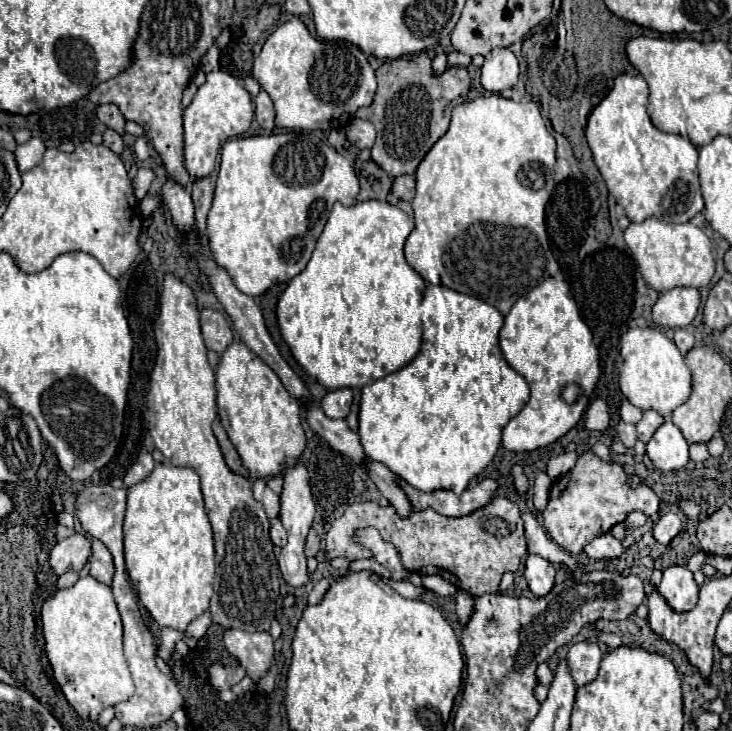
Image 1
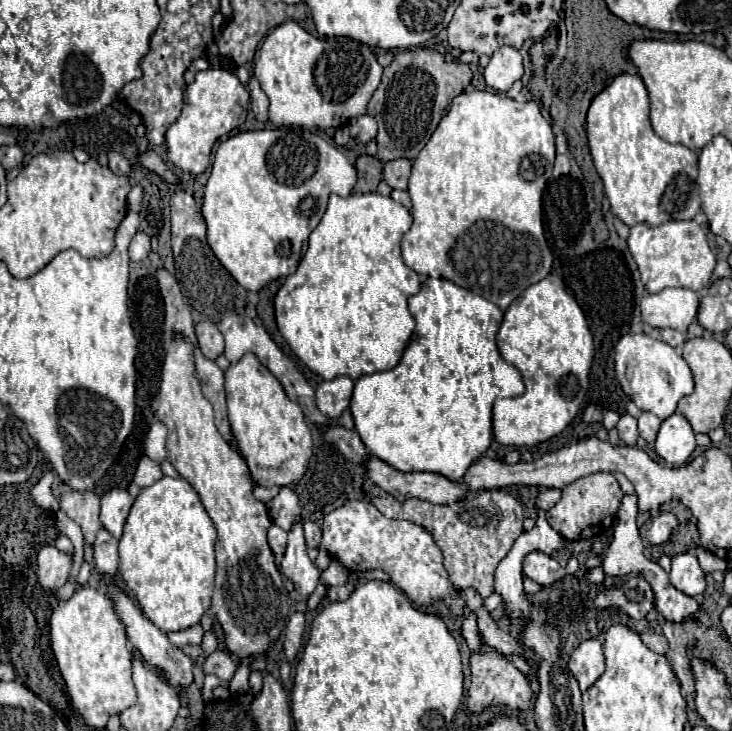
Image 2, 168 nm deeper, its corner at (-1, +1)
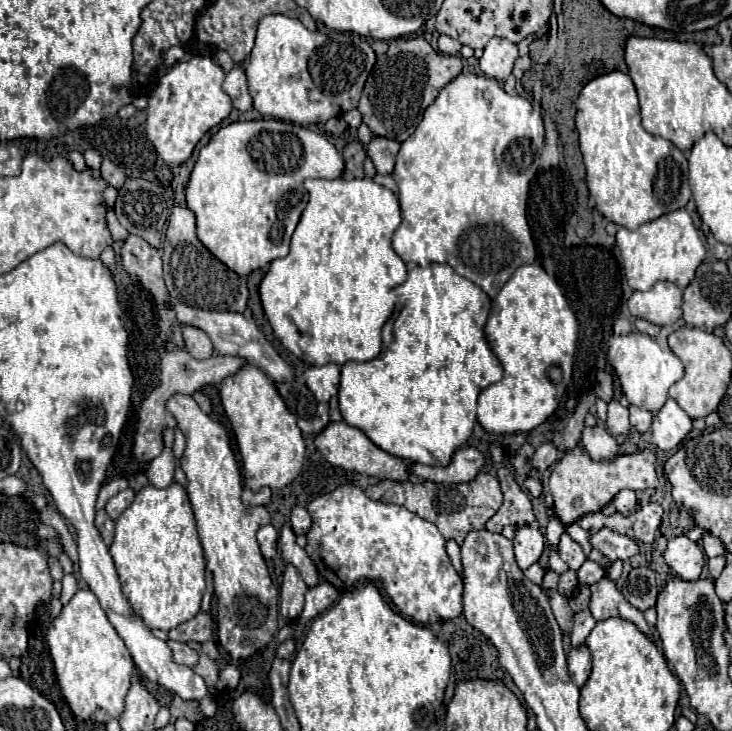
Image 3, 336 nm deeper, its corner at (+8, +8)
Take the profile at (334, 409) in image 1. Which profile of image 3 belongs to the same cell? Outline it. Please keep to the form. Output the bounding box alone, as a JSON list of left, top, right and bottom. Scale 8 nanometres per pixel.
[304,363,340,401]

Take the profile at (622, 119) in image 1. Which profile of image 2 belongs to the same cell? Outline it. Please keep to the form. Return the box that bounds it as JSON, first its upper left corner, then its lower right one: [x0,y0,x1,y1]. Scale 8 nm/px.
[587,74,701,226]

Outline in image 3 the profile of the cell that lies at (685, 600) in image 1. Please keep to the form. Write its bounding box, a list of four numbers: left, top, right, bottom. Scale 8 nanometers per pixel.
[664,535,704,581]

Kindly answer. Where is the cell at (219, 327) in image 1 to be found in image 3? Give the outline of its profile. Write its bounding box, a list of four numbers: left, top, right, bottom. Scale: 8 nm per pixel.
[182,327,212,359]

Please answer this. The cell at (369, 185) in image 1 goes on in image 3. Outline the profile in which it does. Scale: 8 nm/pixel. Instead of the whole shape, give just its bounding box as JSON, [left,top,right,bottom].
[342,141,366,179]

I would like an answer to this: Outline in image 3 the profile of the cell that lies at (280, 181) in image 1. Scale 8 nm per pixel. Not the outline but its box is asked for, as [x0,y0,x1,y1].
[186,119,344,275]

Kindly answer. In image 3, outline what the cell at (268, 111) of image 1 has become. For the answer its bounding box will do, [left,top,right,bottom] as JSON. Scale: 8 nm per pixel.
[222,67,252,111]

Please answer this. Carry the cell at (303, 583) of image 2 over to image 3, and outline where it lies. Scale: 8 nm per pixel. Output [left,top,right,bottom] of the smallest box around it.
[280,565,308,625]

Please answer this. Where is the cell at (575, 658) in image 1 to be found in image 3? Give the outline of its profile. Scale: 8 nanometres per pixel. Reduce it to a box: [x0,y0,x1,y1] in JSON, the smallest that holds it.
[568,645,592,687]

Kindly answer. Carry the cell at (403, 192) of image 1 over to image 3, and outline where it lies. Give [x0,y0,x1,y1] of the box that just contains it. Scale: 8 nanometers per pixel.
[366,137,400,175]

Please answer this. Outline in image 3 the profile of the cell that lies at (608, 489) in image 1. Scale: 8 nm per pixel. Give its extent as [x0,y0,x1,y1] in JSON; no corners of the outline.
[550,391,660,525]

